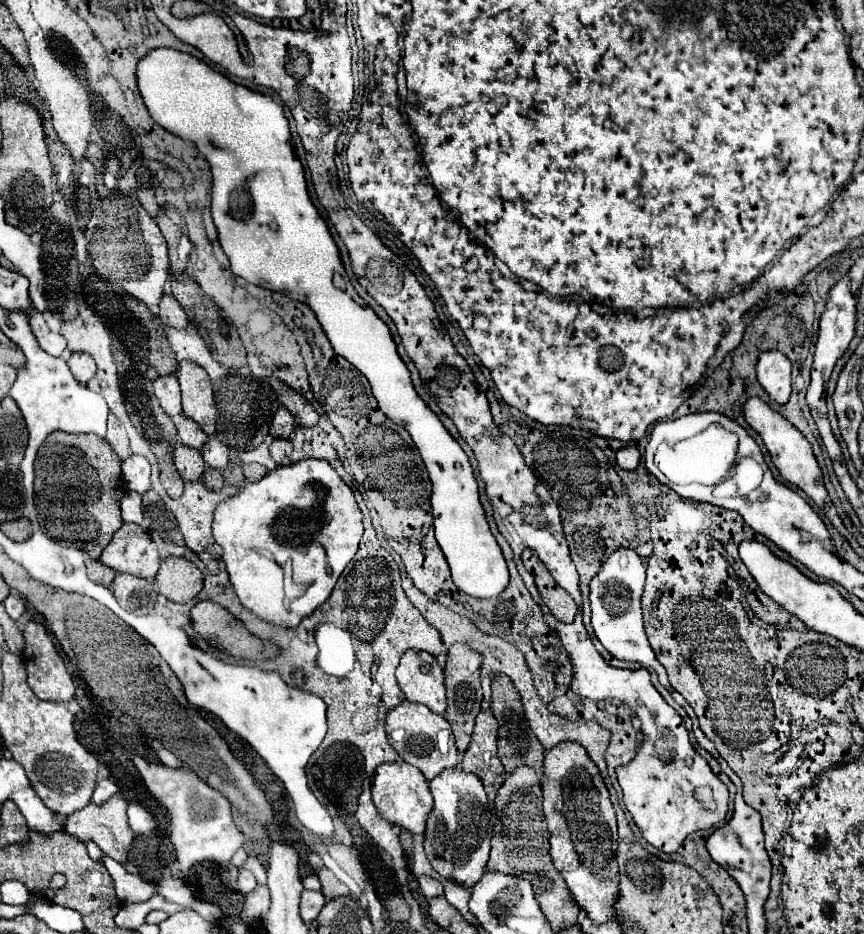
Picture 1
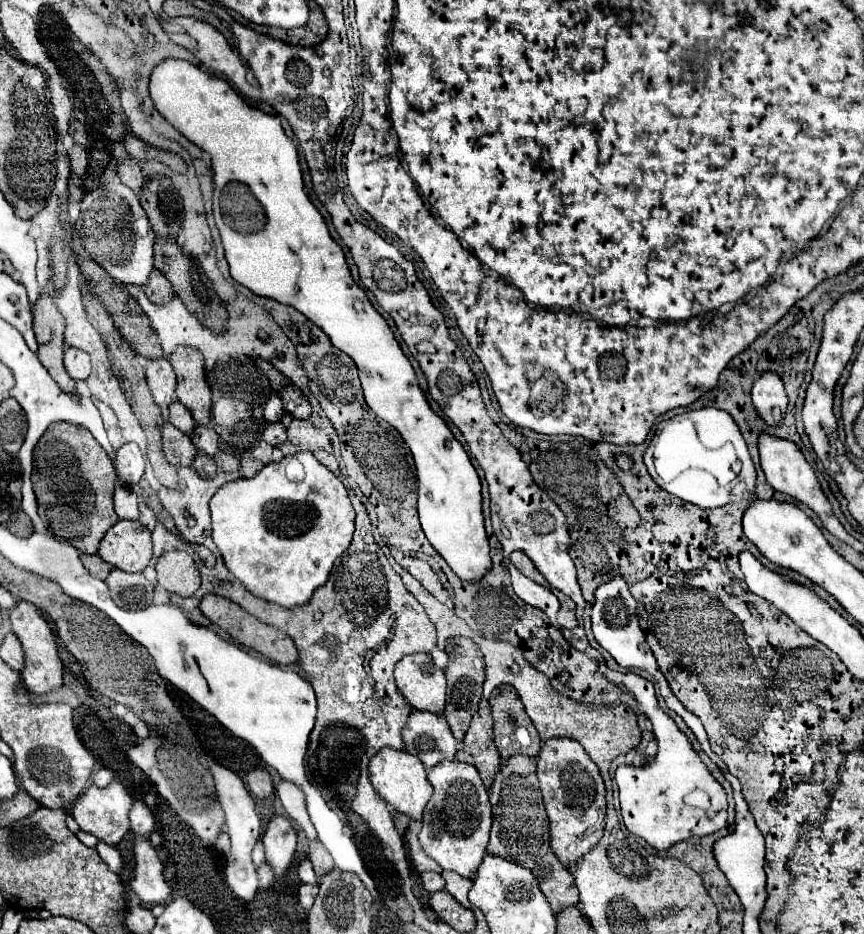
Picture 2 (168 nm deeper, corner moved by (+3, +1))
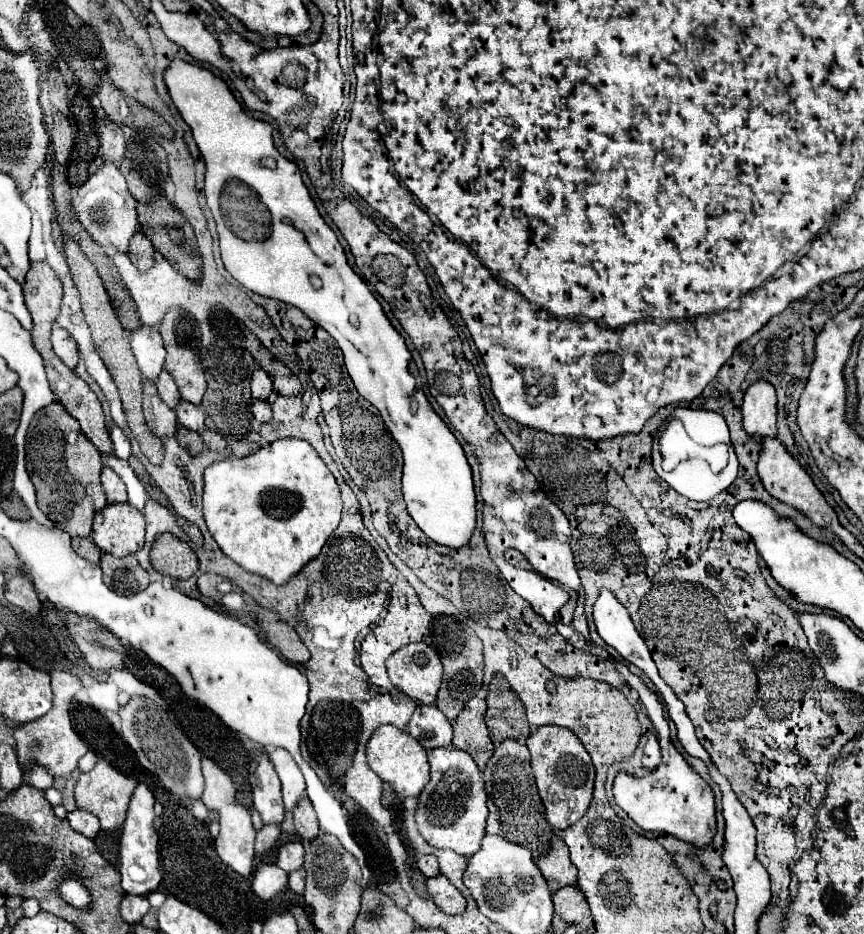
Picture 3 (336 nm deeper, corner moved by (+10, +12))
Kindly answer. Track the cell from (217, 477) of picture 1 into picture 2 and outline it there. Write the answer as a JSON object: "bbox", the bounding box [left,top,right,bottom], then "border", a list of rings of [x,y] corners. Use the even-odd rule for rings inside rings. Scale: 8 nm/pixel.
{"bbox":[192,453,216,479],"border":[[[198,453],[198,455],[194,457],[192,467],[194,467],[196,473],[198,473],[200,477],[204,477],[204,479],[214,479],[214,475],[216,475],[216,463],[214,463],[214,459],[208,457],[208,455],[202,455],[202,453]]]}

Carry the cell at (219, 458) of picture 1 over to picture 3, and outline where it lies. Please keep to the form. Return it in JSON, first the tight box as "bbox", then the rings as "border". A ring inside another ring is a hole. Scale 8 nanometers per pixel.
{"bbox":[175,400,205,432],"border":[[[181,400],[181,404],[175,408],[175,414],[177,414],[179,424],[183,424],[185,428],[195,430],[195,432],[205,430],[205,412],[201,408],[197,408],[195,404]]]}

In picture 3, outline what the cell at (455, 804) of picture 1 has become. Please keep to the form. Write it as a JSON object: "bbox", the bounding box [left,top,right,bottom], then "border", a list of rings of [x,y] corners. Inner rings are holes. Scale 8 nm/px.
{"bbox":[415,746,485,858],"border":[[[453,746],[435,748],[429,752],[431,780],[423,788],[419,796],[419,806],[415,812],[415,820],[421,836],[427,844],[435,848],[449,848],[459,856],[471,858],[481,848],[481,838],[485,836],[485,790],[483,778],[475,764],[475,760]]]}

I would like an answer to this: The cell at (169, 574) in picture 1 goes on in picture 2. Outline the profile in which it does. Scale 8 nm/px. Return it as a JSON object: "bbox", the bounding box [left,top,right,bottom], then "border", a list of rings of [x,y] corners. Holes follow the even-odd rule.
{"bbox":[156,551,200,597],"border":[[[166,551],[156,563],[158,585],[166,591],[190,597],[200,587],[200,571],[186,551]]]}

